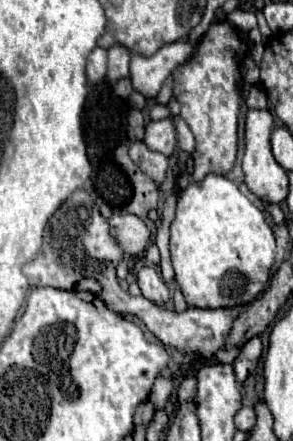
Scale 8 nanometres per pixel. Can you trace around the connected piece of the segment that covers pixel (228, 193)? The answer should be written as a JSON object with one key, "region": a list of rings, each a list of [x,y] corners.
{"region":[[[207,174],[203,182],[193,182],[181,192],[169,250],[175,280],[189,306],[235,308],[263,292],[275,262],[275,236],[263,212],[229,178]]]}

